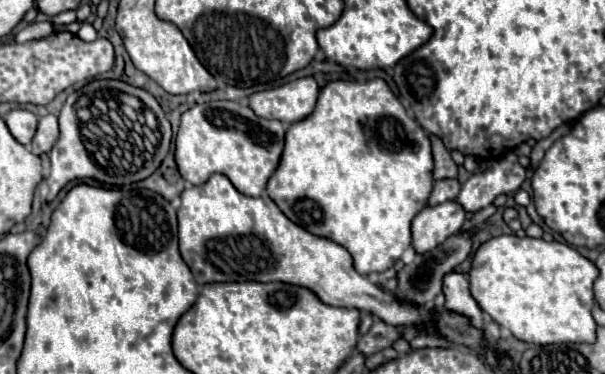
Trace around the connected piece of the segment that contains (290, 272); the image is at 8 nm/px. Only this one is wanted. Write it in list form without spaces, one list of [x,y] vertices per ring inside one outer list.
[[[216,173],[204,185],[184,189],[180,199],[182,199],[182,207],[178,209],[180,253],[182,253],[182,259],[186,261],[186,265],[190,267],[198,285],[222,283],[222,281],[260,281],[260,283],[282,281],[282,283],[292,283],[292,285],[312,289],[328,305],[354,307],[360,311],[368,311],[374,317],[380,317],[382,321],[386,321],[390,325],[410,327],[428,317],[428,311],[400,303],[390,293],[386,293],[378,285],[374,285],[368,277],[360,275],[354,269],[352,255],[344,247],[340,247],[334,241],[316,237],[316,235],[308,233],[306,229],[298,227],[296,223],[292,223],[268,195],[266,195],[266,199],[242,195],[230,183],[230,179],[226,175]]]

